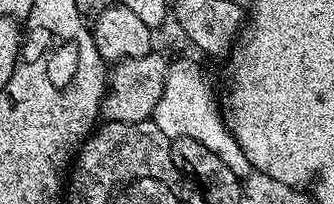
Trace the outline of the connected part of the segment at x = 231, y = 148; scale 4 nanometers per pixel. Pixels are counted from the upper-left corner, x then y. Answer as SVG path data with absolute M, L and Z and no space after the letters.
M172 60L168 66L168 80L164 83L162 98L152 112L151 119L166 134L169 140L177 138L195 138L202 146L214 150L230 170L241 178L247 177L250 165L242 146L234 138L234 134L224 121L224 113L218 103L218 96L212 93L212 84L204 77L204 72L192 60Z

